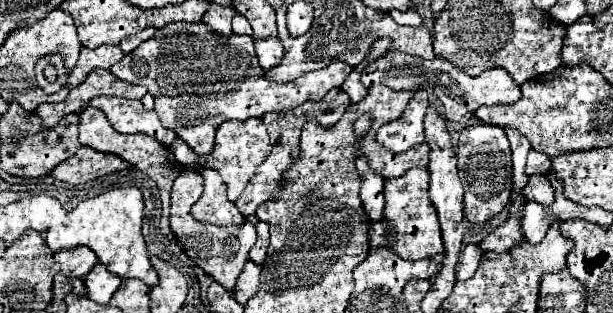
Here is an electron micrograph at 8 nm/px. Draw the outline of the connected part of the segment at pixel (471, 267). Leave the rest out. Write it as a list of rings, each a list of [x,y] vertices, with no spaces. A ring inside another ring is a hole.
[[[470,246],[470,250],[466,248],[460,256],[460,270],[458,270],[457,281],[465,281],[476,272],[478,268],[478,262],[480,262],[480,256],[482,256],[482,250],[478,246]]]

